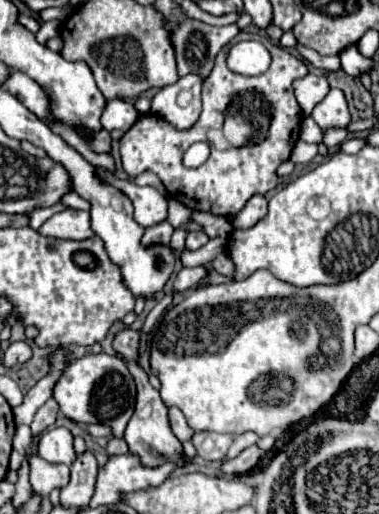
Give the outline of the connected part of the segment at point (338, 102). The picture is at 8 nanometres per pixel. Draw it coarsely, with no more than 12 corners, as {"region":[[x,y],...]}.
{"region":[[331,89],[311,117],[321,129],[347,127],[351,117],[341,89]]}

